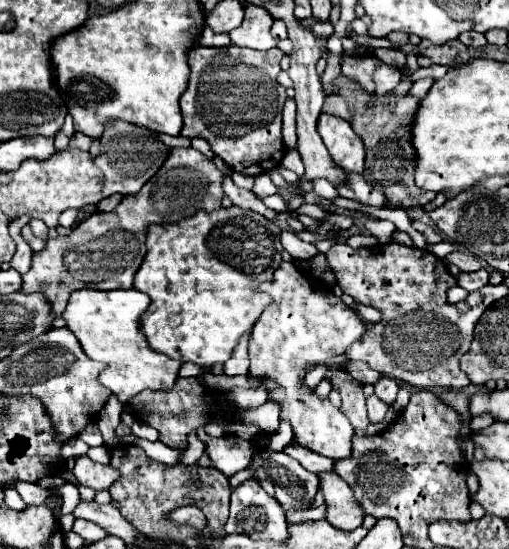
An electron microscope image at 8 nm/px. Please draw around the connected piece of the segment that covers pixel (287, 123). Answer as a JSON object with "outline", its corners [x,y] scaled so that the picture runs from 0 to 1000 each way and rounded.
{"outline":[[[566,180],[558,191],[554,242],[558,242],[558,264],[566,271],[582,271],[582,184],[578,180]]]}

